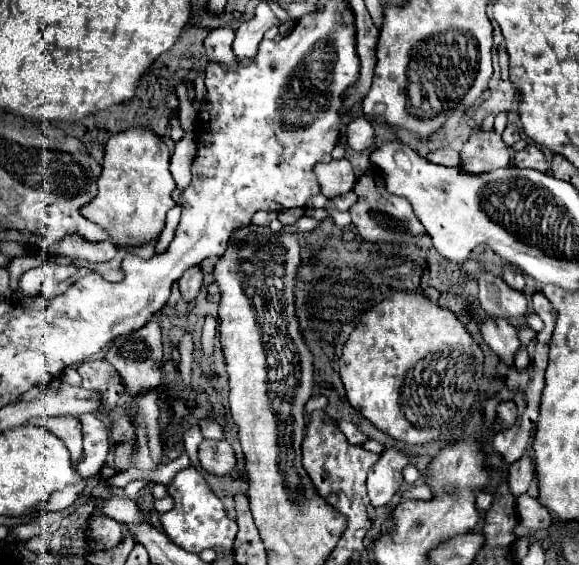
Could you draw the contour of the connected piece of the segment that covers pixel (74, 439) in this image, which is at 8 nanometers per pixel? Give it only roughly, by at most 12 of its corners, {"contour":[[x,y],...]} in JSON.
{"contour":[[73,416],[33,418],[63,440],[71,452],[73,466],[83,452],[81,422]]}

